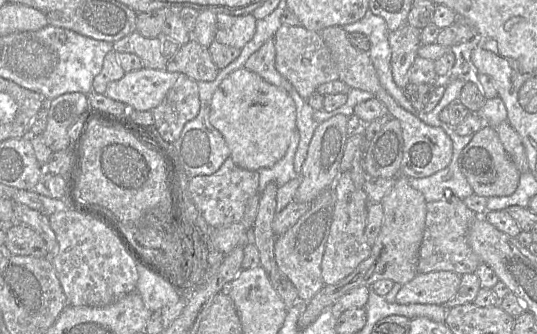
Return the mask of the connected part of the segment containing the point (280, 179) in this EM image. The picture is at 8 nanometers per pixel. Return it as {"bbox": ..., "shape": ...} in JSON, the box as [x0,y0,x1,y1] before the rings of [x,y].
{"bbox":[258,130,300,193],"shape":[[[298,130],[294,131],[285,155],[271,168],[258,170],[260,179],[258,193],[262,193],[267,184],[274,182],[278,187],[286,184],[290,180],[300,176],[294,169],[294,158],[299,145],[300,135]]]}

